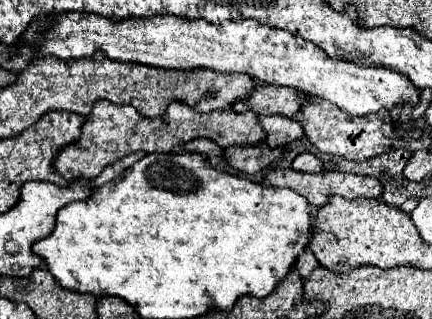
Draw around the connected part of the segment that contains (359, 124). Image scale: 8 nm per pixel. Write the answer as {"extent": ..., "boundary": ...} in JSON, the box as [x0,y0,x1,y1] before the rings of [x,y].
{"extent":[294,94,396,162],"boundary":[[[306,94],[302,100],[302,108],[294,114],[294,120],[302,122],[306,130],[306,138],[326,154],[338,154],[354,162],[362,162],[374,156],[380,156],[392,148],[392,140],[396,138],[396,124],[390,120],[388,110],[378,110],[378,114],[366,114],[362,118],[354,118],[344,110],[338,110],[332,102]]]}

